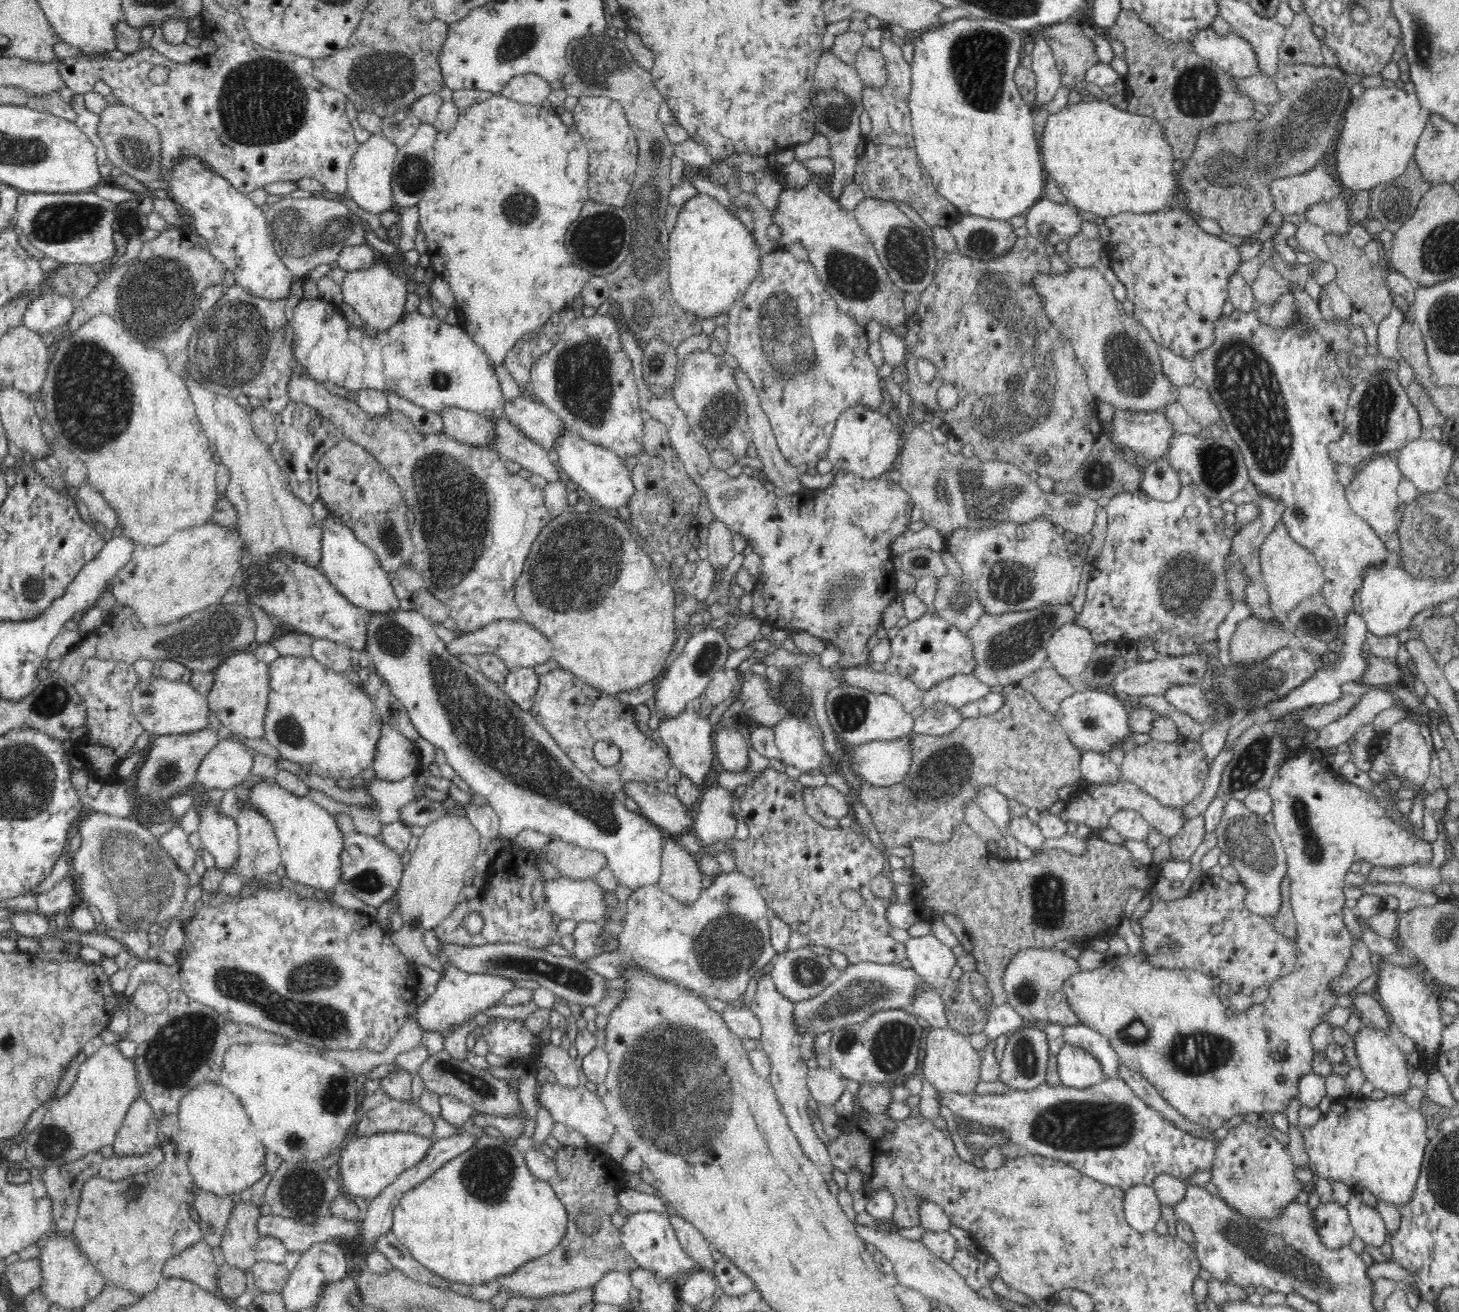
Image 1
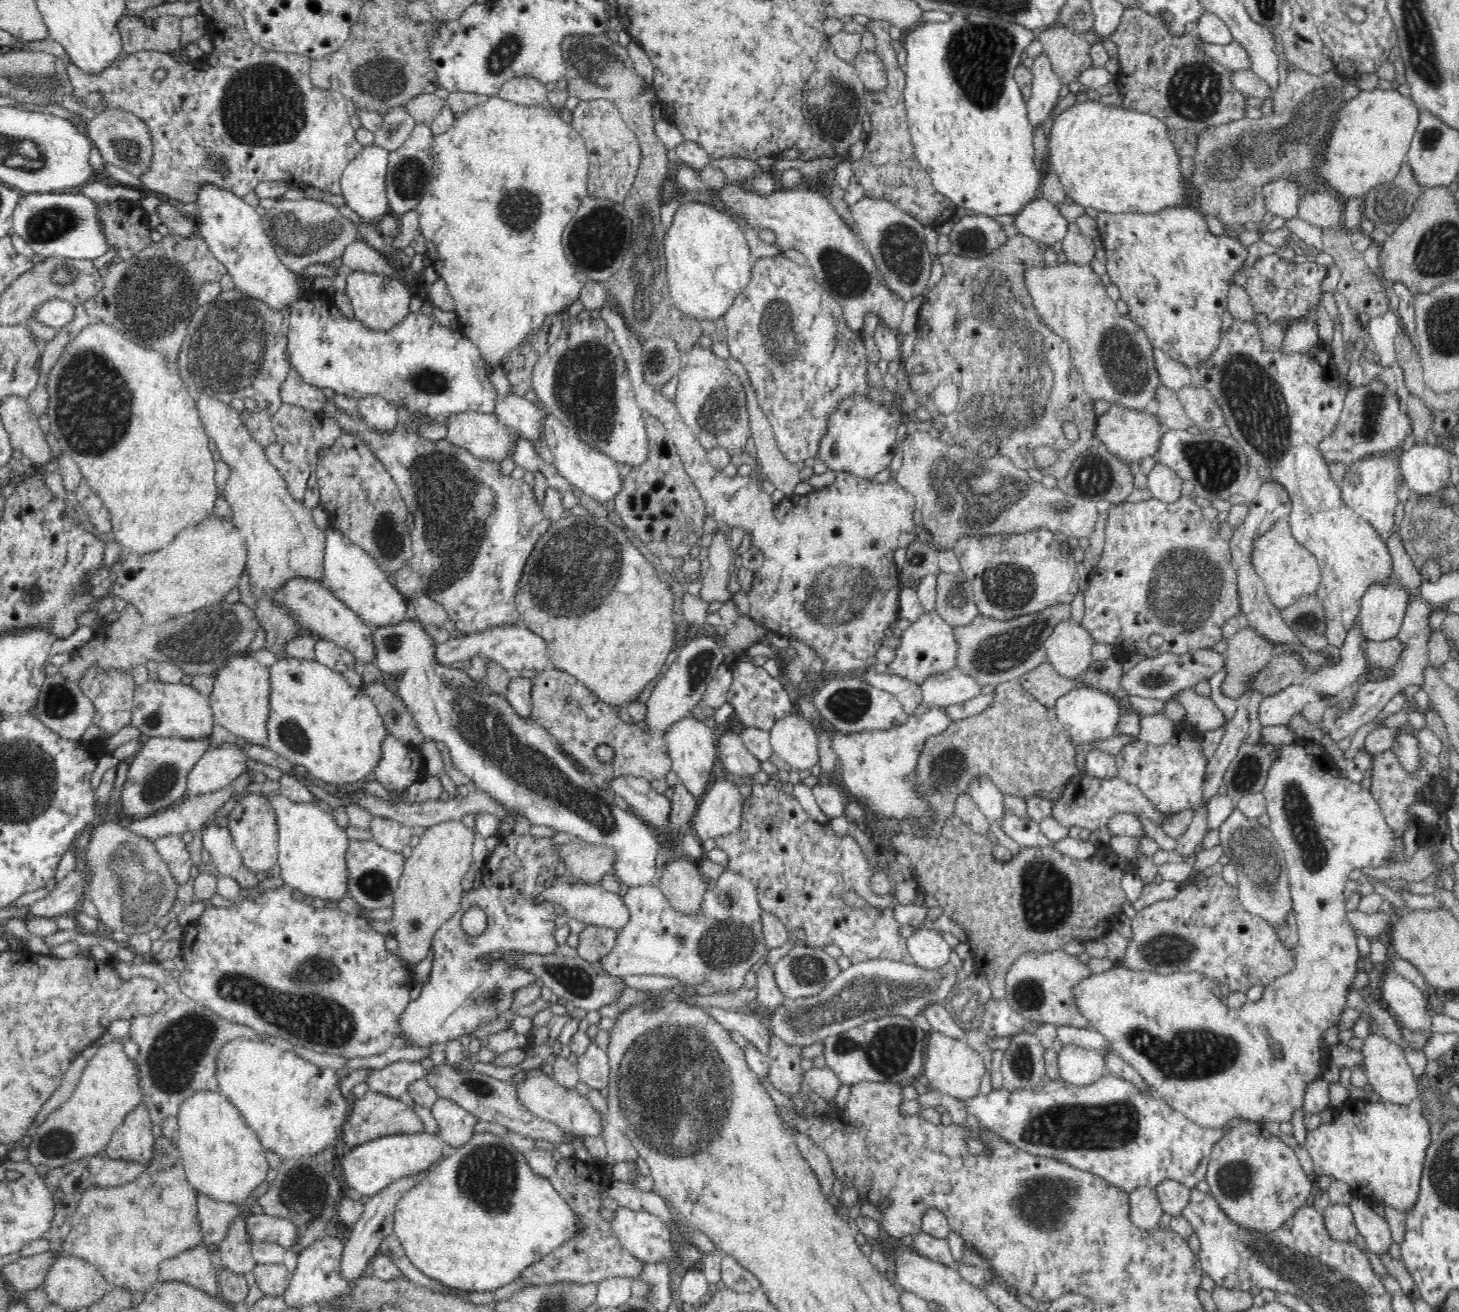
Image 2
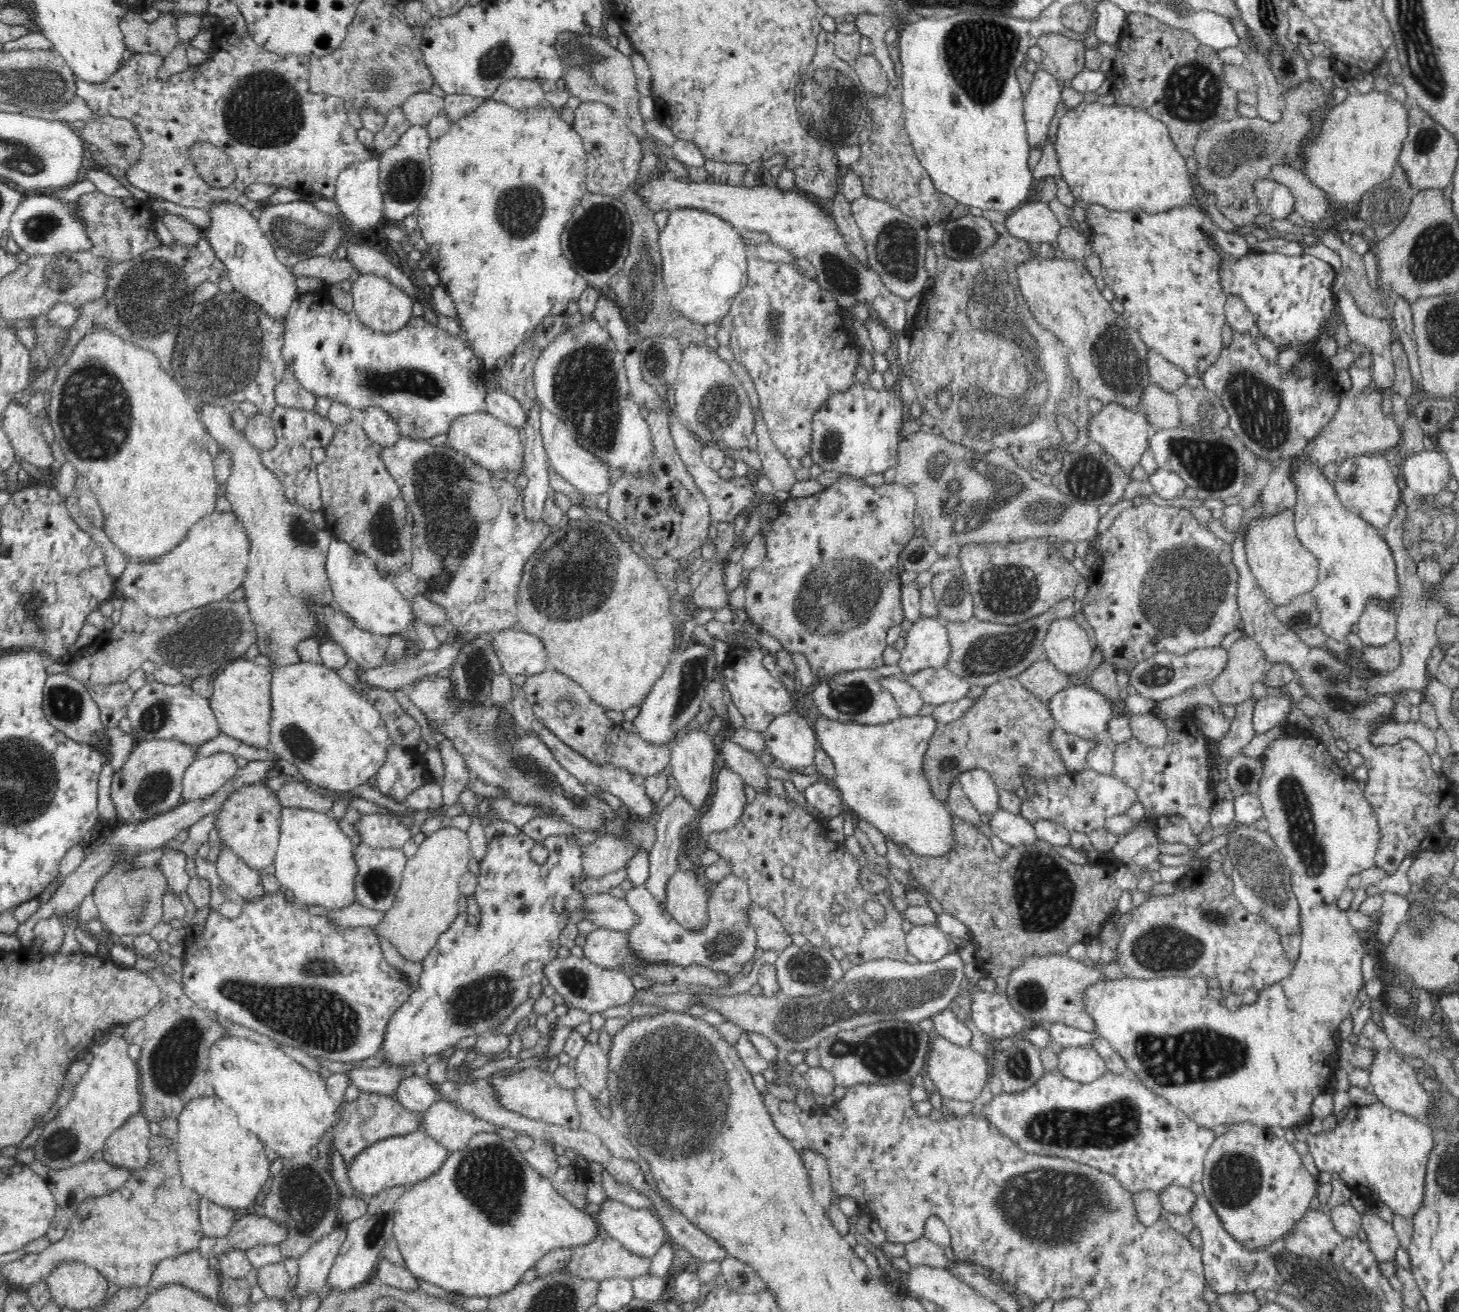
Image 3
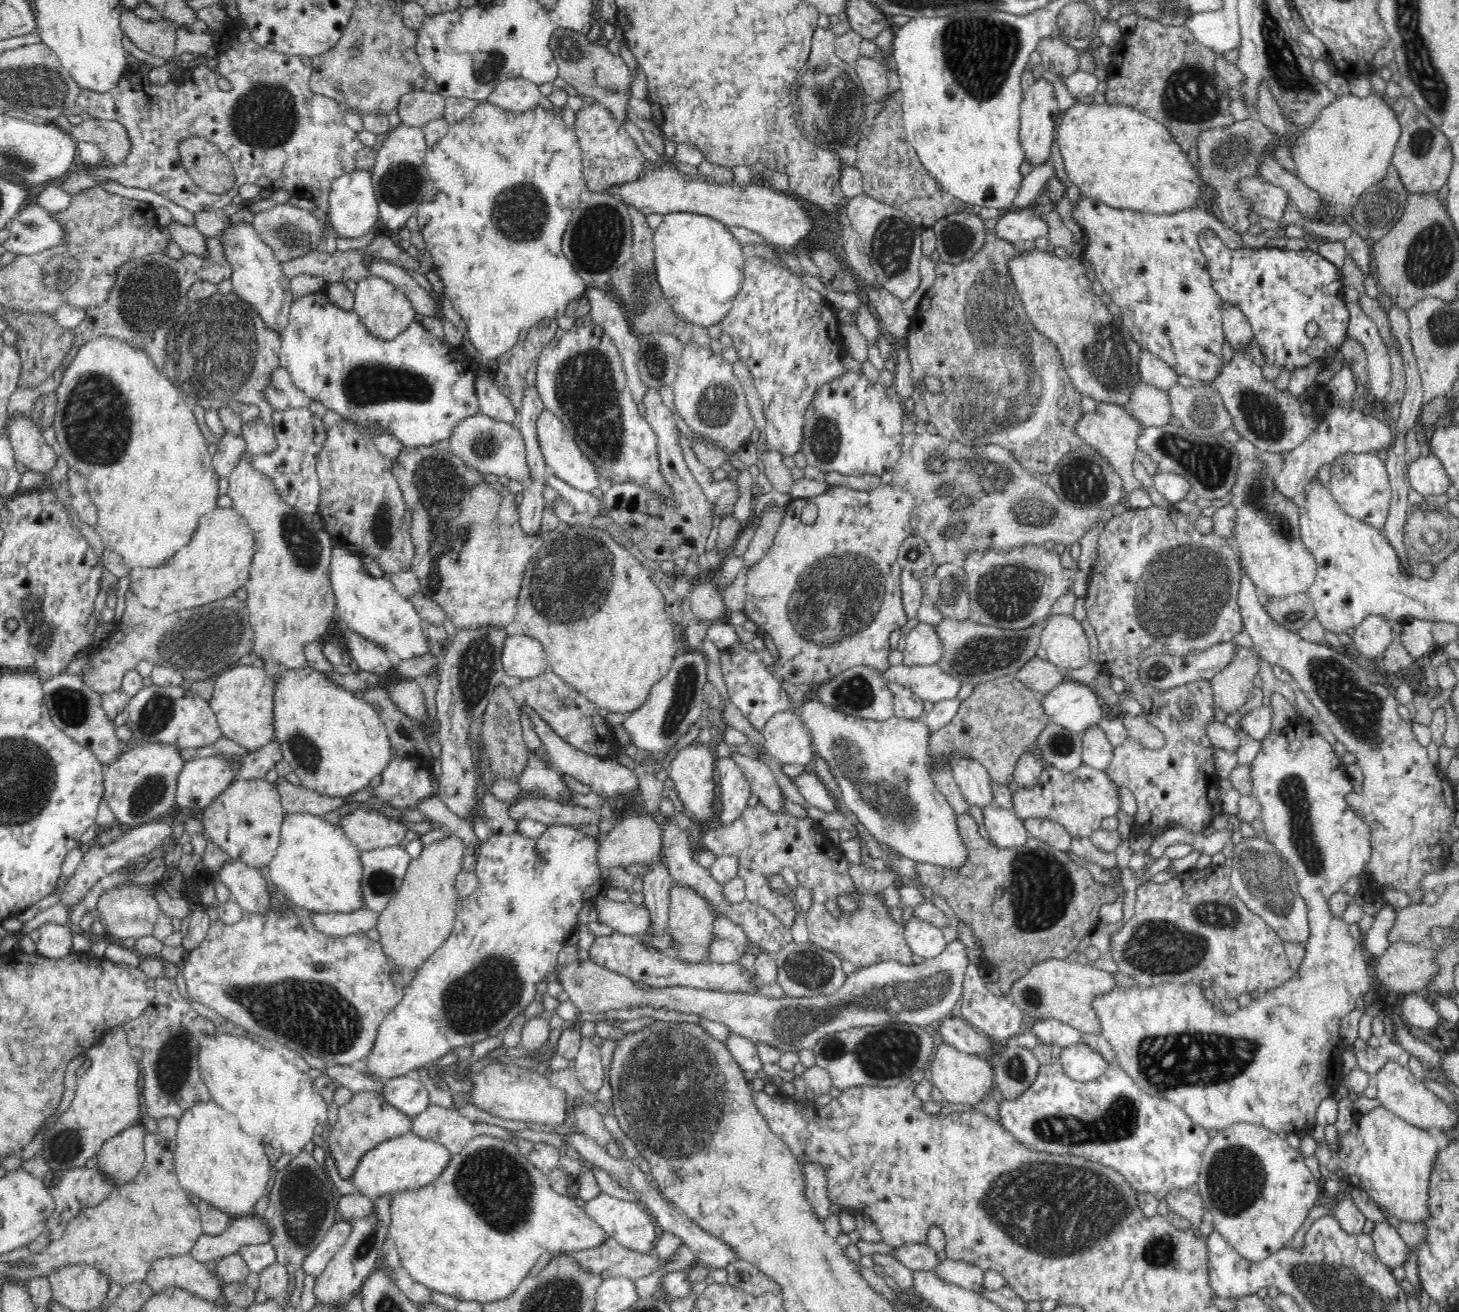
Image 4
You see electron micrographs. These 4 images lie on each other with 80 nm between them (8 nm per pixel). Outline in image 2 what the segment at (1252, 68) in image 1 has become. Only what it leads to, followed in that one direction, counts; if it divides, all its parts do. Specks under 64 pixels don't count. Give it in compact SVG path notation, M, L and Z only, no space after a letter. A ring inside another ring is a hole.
M1234 39L1228 44L1212 44L1201 41L1200 47L1202 52L1205 52L1231 72L1251 70L1248 51Z

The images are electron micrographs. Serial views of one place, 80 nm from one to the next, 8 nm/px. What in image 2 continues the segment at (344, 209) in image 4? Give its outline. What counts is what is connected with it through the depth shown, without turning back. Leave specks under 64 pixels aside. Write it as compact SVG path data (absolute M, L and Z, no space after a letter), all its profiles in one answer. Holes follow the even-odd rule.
M372 143L363 147L362 152L346 166L345 172L342 174L341 194L344 196L345 205L367 222L374 222L388 214L389 201L385 184L388 164L389 151Z

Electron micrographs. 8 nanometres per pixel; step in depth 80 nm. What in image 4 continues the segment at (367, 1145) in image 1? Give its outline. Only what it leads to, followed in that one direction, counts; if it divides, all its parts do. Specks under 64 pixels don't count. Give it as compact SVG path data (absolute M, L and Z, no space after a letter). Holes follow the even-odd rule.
M411 1131L390 1138L378 1144L370 1152L366 1152L353 1170L351 1179L360 1194L375 1200L378 1197L393 1196L408 1190L420 1190L424 1186L430 1186L434 1180L440 1178L440 1174L448 1166L452 1157L442 1144L421 1138Z

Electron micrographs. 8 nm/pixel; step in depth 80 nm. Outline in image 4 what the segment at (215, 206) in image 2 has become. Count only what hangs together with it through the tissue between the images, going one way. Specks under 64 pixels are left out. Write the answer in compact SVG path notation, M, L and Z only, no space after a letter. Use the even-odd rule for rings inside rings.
M230 221L226 234L220 240L226 260L233 272L231 274L232 292L252 306L266 327L283 334L287 328L294 297L290 289L291 278L284 274L282 265L273 250L261 240L254 226L248 222L233 224Z

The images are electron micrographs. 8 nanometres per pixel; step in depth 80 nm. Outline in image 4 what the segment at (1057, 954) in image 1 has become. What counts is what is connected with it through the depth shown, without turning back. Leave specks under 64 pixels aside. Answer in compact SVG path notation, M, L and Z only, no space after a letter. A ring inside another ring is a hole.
M1051 957L1034 963L1025 975L1017 978L1006 995L1024 1015L1028 1014L1033 1019L1060 1020L1077 1028L1082 1034L1093 1036L1101 1032L1093 1009L1094 997L1111 991L1116 985L1113 973L1100 965L1081 964L1074 958Z

